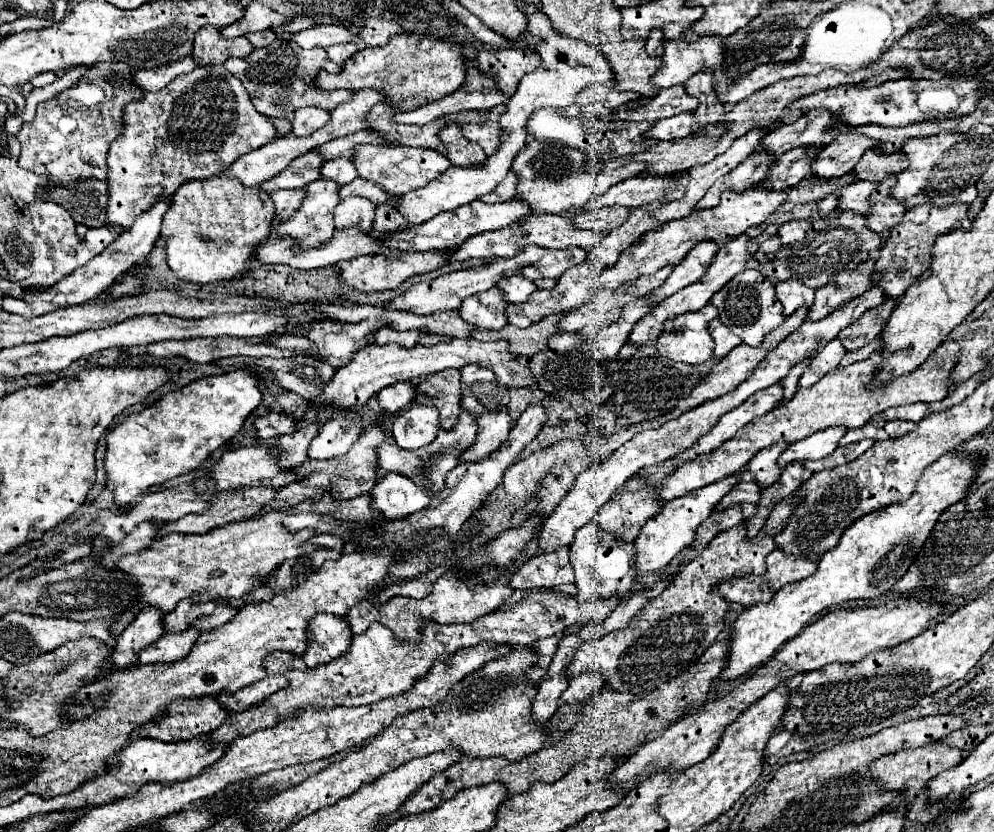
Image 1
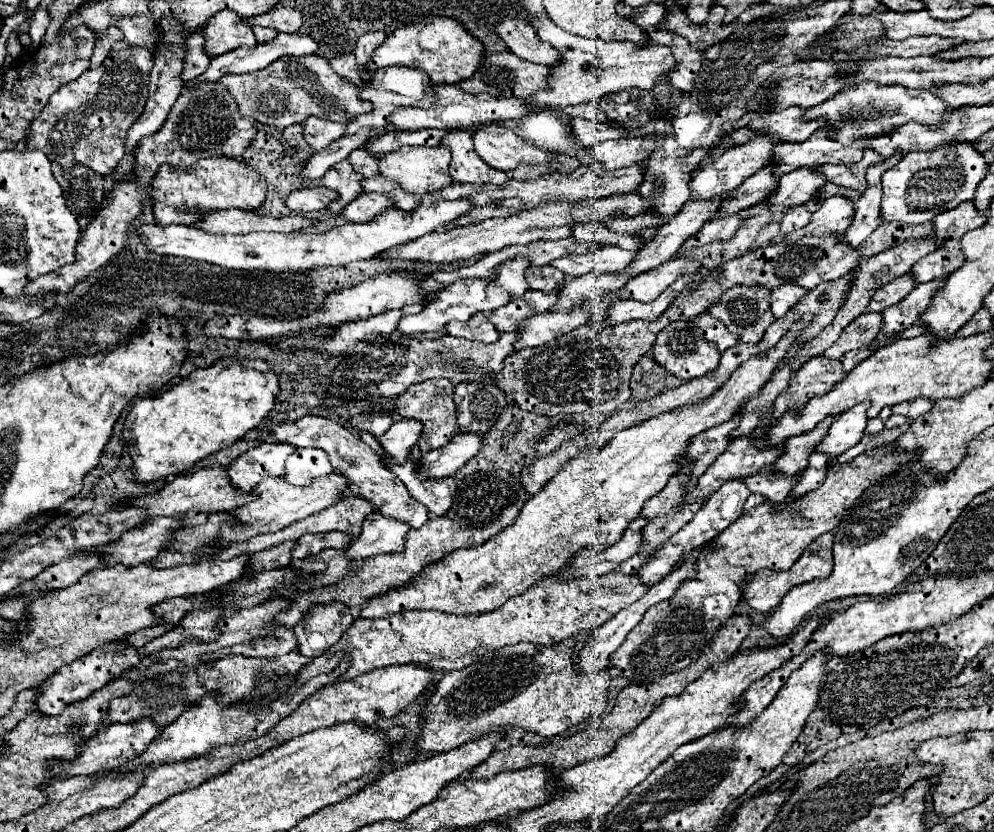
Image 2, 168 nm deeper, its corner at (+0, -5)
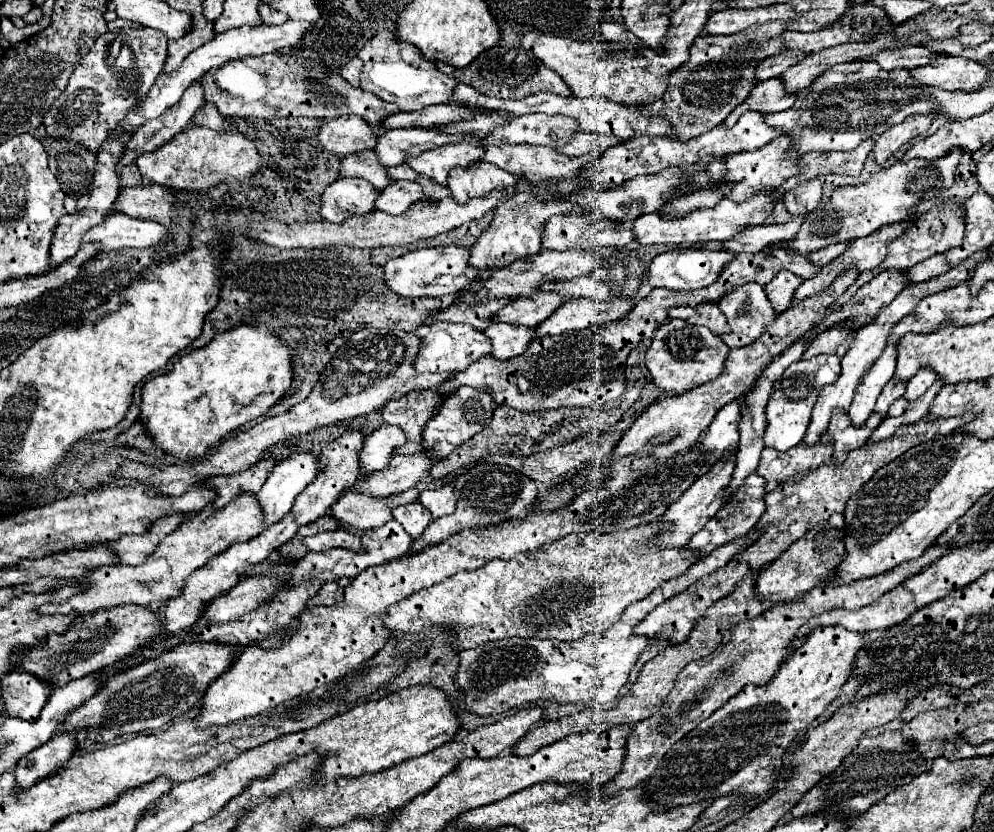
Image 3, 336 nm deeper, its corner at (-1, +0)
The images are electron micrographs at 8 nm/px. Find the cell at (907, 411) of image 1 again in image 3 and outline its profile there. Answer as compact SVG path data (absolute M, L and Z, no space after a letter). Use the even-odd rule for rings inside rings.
M919 370L919 374L915 374L915 378L911 378L911 382L907 382L907 392L905 392L905 400L907 402L915 402L921 394L925 394L931 384L935 382L935 374L931 374L931 370Z

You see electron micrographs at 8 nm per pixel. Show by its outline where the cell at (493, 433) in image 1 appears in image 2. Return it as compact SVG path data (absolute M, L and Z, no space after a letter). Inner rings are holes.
M458 433L454 439L450 439L450 443L446 443L446 447L422 455L422 463L418 463L418 475L422 475L422 479L450 477L480 451L480 445L482 435Z

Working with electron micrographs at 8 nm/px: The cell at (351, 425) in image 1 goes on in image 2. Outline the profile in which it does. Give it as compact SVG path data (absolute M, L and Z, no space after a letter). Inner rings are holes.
M296 449L290 459L286 459L284 479L290 485L306 485L316 477L330 475L334 469L328 461L328 455L318 449Z

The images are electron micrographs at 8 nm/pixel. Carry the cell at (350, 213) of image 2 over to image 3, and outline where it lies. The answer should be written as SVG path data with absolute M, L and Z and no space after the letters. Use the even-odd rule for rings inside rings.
M399 180L399 182L391 182L385 190L379 192L375 200L375 210L383 210L389 214L403 214L413 202L419 200L425 200L421 186L417 182Z

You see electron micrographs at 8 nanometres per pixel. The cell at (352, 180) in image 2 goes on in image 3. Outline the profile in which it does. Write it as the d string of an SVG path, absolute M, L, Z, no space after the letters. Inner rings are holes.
M371 150L353 152L341 158L339 168L341 178L365 178L369 184L375 186L375 190L383 190L391 184L391 180L385 174L385 166L379 166L379 160Z

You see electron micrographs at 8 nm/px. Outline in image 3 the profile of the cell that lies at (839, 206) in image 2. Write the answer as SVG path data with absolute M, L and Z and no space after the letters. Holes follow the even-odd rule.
M803 216L793 218L787 224L759 224L751 226L751 230L743 230L743 252L761 252L763 248L775 242L789 242L795 238L799 226L803 224Z

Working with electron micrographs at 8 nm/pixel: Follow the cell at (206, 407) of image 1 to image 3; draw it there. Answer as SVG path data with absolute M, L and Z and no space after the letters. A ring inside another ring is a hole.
M237 326L215 336L207 346L185 354L169 374L149 380L141 390L141 416L145 416L145 428L153 444L165 454L173 454L183 462L203 458L211 446L277 404L289 390L291 378L291 350L275 334L263 330L263 326Z

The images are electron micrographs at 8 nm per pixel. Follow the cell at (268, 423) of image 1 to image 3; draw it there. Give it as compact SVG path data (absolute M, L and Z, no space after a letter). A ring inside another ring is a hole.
M413 502L413 504L407 504L407 506L395 508L393 518L405 528L405 532L411 538L417 538L419 534L423 534L427 524L433 520L431 512L421 502Z

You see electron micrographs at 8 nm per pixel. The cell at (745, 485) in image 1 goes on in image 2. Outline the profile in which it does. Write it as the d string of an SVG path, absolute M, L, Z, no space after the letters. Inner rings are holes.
M774 465L762 467L762 471L758 471L756 475L750 475L750 479L746 479L746 485L752 493L762 493L762 495L766 495L766 499L772 499L774 503L784 501L792 493L796 483L798 483L798 475L790 477L790 479L782 479L782 475L774 475Z

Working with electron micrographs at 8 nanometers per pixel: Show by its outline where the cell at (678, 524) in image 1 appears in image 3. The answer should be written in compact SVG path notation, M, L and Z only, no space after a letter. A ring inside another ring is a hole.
M819 354L811 360L799 360L791 364L785 370L785 374L773 384L773 392L765 406L765 416L767 416L767 428L763 436L765 446L773 450L789 450L797 446L803 440L803 434L807 432L811 410L817 404L821 390L827 384L833 384L839 378L839 374L841 374L841 366L837 356Z

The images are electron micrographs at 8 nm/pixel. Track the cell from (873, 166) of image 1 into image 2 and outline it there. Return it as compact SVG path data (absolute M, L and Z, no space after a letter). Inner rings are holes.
M871 148L864 151L861 161L852 164L822 165L816 167L820 175L826 175L826 181L832 181L836 185L856 189L856 191L866 191L866 169L874 163L883 161L884 158Z

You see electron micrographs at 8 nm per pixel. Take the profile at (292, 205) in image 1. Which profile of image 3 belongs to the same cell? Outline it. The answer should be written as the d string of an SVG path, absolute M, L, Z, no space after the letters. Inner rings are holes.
M339 178L321 194L319 214L329 222L343 222L355 214L369 214L379 192L359 178Z

